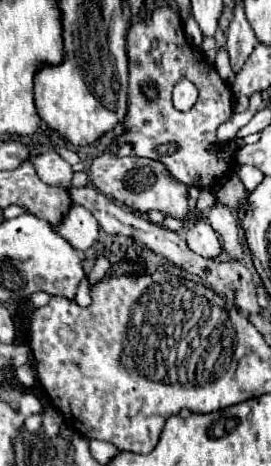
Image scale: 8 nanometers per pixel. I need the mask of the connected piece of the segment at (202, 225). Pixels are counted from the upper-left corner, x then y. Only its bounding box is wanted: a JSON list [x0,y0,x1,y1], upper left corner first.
[187,221,221,259]

